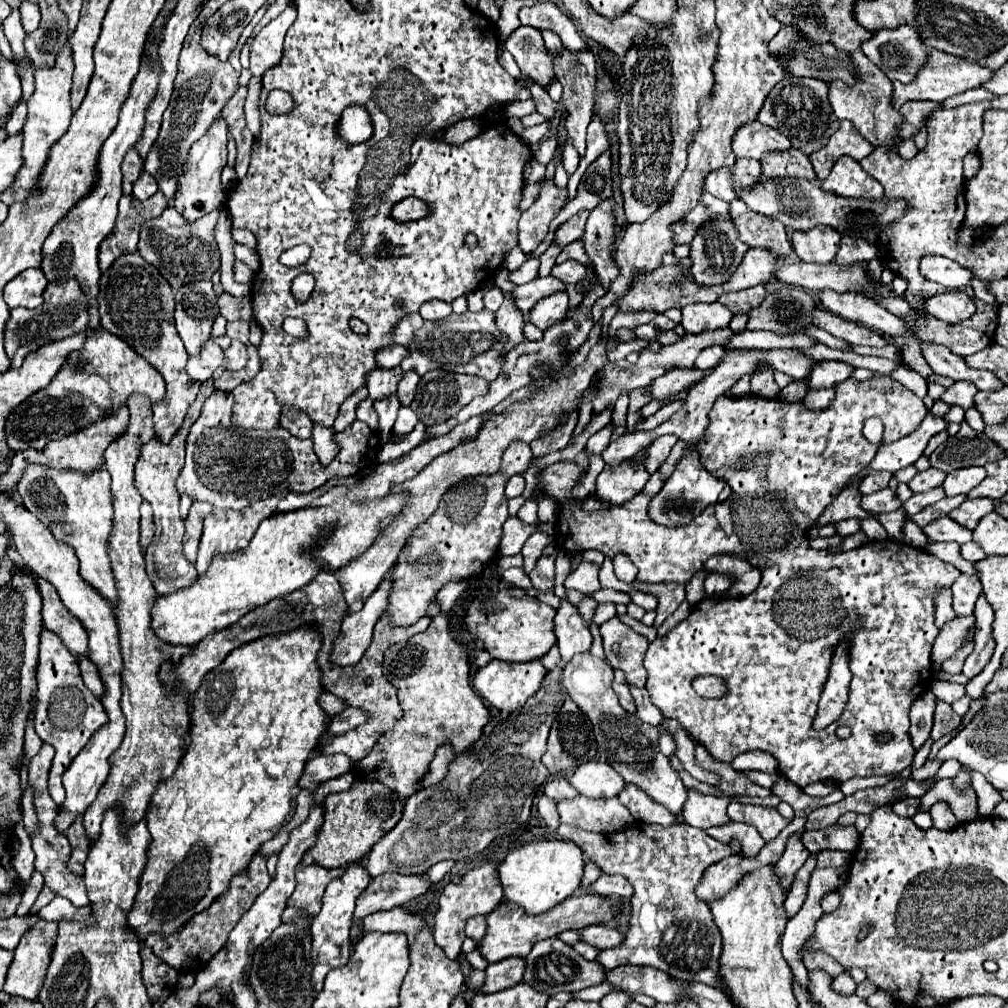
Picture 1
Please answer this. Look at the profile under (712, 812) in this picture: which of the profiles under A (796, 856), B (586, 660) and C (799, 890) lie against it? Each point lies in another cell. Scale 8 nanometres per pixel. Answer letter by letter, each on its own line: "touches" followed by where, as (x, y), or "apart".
A: apart
B: touches (684, 804)
C: apart

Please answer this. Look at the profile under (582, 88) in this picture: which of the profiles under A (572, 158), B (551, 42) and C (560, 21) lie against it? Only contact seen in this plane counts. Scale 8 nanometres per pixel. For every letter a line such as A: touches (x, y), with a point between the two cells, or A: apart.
A: touches (575, 148)
B: touches (560, 53)
C: touches (575, 54)

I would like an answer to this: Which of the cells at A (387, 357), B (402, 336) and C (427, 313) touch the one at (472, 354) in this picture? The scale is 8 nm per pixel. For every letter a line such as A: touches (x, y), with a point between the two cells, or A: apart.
A: touches (406, 357)
B: touches (415, 333)
C: touches (438, 319)

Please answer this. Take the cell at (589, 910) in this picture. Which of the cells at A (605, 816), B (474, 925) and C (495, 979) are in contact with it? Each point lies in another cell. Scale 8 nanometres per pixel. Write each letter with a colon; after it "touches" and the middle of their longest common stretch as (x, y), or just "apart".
A: apart
B: touches (487, 929)
C: touches (506, 958)

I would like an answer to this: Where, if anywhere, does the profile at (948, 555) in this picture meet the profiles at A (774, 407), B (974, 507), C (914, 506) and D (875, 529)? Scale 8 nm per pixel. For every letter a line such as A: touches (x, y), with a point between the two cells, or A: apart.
A: touches (944, 560)
B: apart
C: apart
D: apart

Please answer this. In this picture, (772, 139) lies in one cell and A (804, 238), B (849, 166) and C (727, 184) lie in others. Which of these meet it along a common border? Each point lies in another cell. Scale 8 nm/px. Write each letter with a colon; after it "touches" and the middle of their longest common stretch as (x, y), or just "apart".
A: apart
B: apart
C: touches (749, 158)

